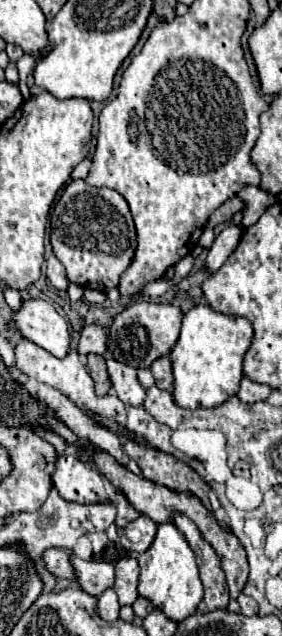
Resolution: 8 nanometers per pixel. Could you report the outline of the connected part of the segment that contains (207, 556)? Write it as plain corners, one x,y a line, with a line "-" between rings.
175,513
173,515
173,523
185,535
189,547
195,553
197,565
199,565
201,581
203,581
203,587
205,587
205,595
203,595
203,599
199,603
199,611
209,613
209,611
215,611
215,609
225,609
227,601
229,601
229,595
227,595
225,573
221,569
221,561
219,561
217,553
201,537
197,525
191,519
187,519
181,513

